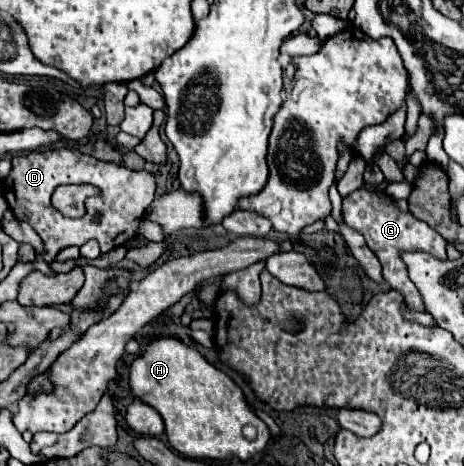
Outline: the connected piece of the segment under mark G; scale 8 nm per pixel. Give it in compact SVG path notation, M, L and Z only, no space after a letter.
M354 190L352 194L344 196L342 198L342 214L344 214L344 222L352 230L360 232L364 236L368 248L372 252L376 252L378 260L382 262L384 280L390 284L390 288L398 290L412 310L426 312L422 294L418 292L416 284L412 284L412 280L408 276L408 268L404 266L402 254L408 252L408 250L422 250L426 254L432 254L438 260L446 260L446 242L444 242L444 238L436 230L432 230L428 224L414 218L410 212L398 210L386 198L378 198L374 194L368 194L366 190Z

